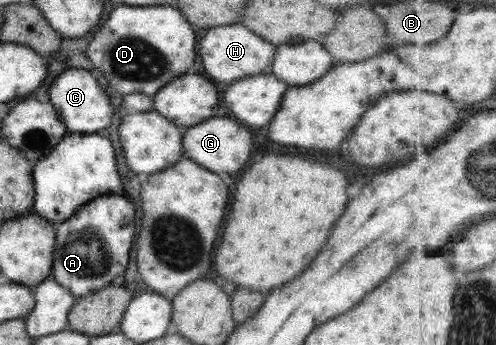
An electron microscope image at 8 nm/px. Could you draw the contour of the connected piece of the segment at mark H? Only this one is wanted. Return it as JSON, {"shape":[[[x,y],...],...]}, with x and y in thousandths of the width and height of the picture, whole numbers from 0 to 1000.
{"shape":[[[484,67],[464,72],[435,75],[423,81],[421,93],[405,110],[405,122],[397,128],[397,186],[405,180],[409,209],[442,238],[462,238],[466,243],[490,220],[510,220],[510,214],[526,214],[530,203],[540,209],[542,186],[550,174],[550,133],[530,122],[526,110],[518,110],[514,99],[506,99]]]}

